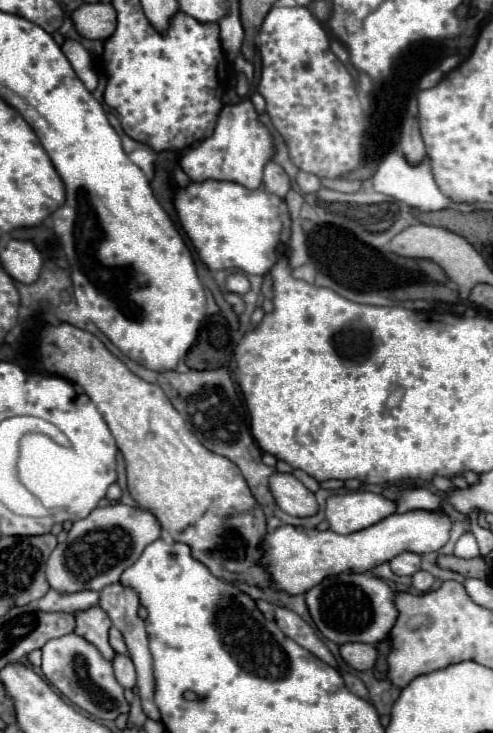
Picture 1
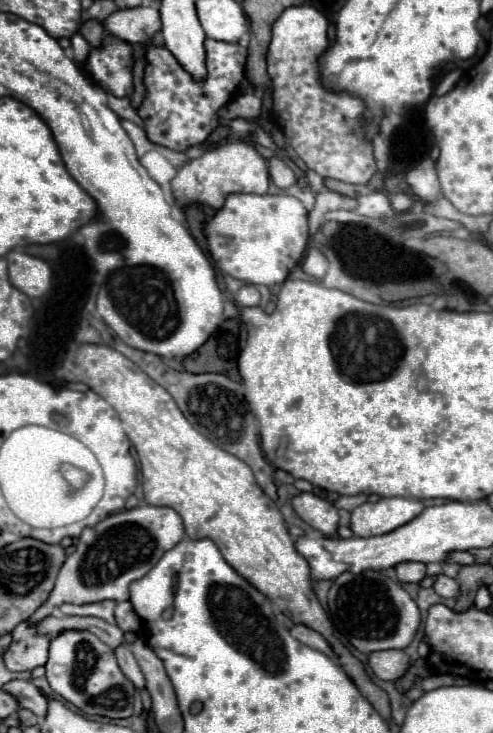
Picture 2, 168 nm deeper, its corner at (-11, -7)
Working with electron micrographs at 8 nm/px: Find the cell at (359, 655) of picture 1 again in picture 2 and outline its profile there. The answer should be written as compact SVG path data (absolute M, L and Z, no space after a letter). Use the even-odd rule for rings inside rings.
M379 650L375 654L369 654L369 666L373 674L381 680L397 680L403 676L403 672L409 666L409 656L403 654L403 650Z

